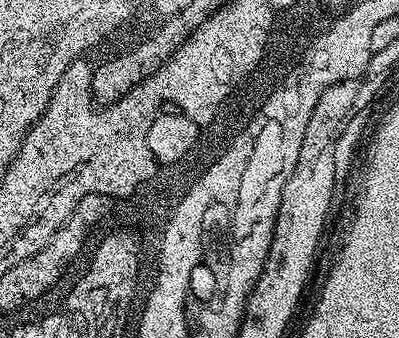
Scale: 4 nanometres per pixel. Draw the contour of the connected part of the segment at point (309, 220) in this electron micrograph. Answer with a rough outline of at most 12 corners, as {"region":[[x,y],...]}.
{"region":[[315,105],[281,202],[249,319],[289,319],[329,204],[329,135],[345,107]]}

